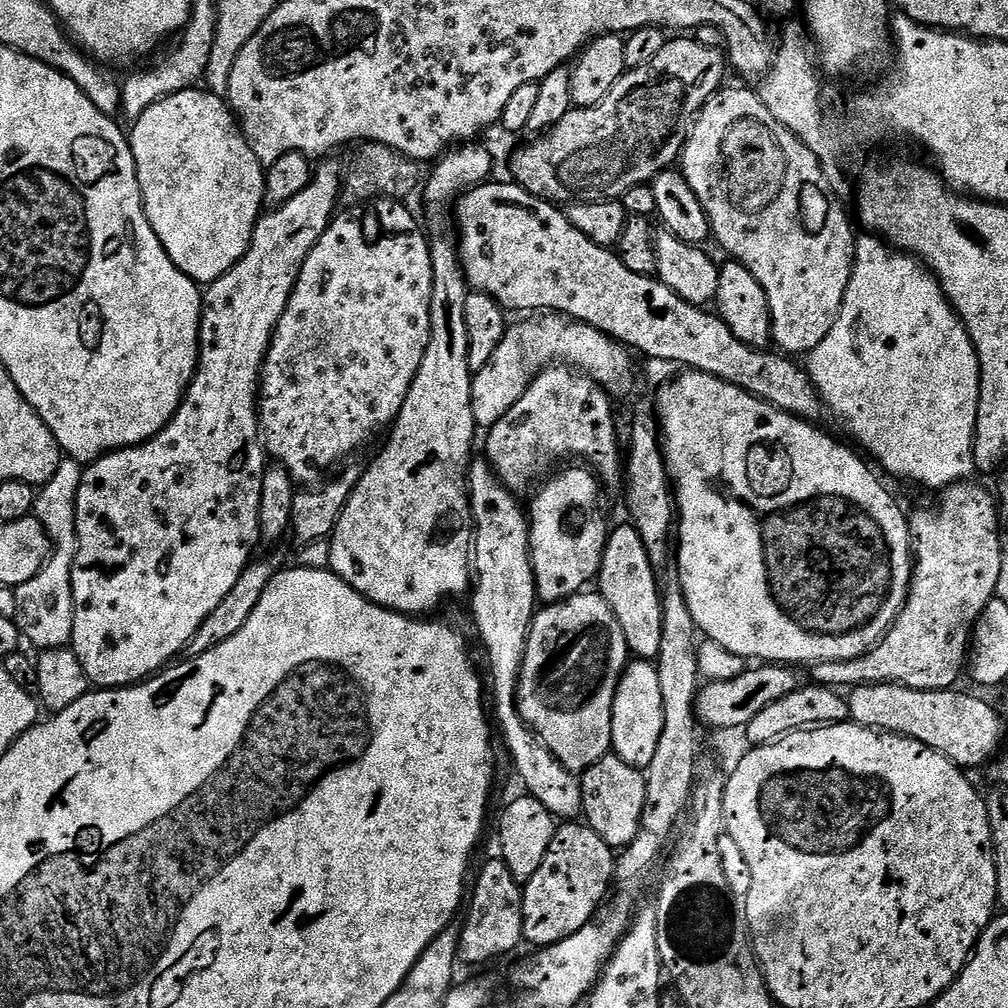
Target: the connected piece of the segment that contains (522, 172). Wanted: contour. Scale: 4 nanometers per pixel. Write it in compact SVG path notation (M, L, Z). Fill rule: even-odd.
M694 38L669 39L662 51L651 62L646 62L646 66L625 71L614 90L610 90L598 106L573 107L562 122L537 135L533 144L518 149L512 156L511 179L530 194L557 206L620 200L634 190L634 186L651 184L659 172L669 171L679 161L690 131L690 121L725 83L724 64L726 68L725 53L719 48L702 46Z

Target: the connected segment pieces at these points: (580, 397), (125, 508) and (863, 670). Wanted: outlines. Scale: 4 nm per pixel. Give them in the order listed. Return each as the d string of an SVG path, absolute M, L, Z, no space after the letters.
M549 366L537 374L535 380L529 384L526 394L518 398L516 405L506 414L502 414L502 418L498 418L492 428L487 429L486 459L496 472L497 478L517 494L523 494L528 487L531 489L537 482L543 481L557 467L555 464L559 460L568 460L571 456L576 459L573 461L590 466L605 489L611 490L619 484L621 487L626 468L622 463L622 436L616 433L616 420L612 417L612 403L613 397L588 373L568 366Z
M325 159L324 164L315 169L312 180L302 190L302 194L294 194L290 202L281 208L265 211L256 222L256 229L252 235L252 245L240 261L232 267L222 278L203 289L204 309L200 315L200 365L196 368L196 377L188 388L188 393L180 404L180 409L174 418L160 431L153 440L145 444L136 444L133 448L119 448L116 452L109 452L93 460L84 468L84 477L78 486L76 499L76 557L72 563L73 588L73 636L70 649L82 664L82 670L88 675L89 685L100 690L115 690L135 686L159 673L165 666L171 665L179 652L187 649L190 638L204 622L218 610L218 602L234 590L238 578L242 578L242 570L247 568L253 559L252 551L256 543L261 543L260 534L260 507L262 506L262 482L266 467L266 449L260 435L260 413L258 411L258 397L261 395L260 377L264 370L264 359L268 356L268 348L272 345L272 335L276 332L278 322L288 305L290 294L296 285L298 274L318 238L328 229L342 200L342 168L332 161Z
M961 482L952 484L939 493L936 508L924 508L911 513L912 585L904 608L892 624L892 628L879 644L858 658L842 662L826 662L811 665L811 683L833 690L851 690L861 684L901 684L914 690L948 690L965 671L972 630L986 606L997 595L1000 575L1004 572L1004 552L1000 549L1000 509L992 496L980 484Z

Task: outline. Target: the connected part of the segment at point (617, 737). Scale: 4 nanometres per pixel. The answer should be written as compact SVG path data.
M636 658L620 673L618 690L614 694L611 751L618 758L622 758L626 766L647 770L650 762L654 762L660 738L662 738L662 685L658 683L658 670L655 663Z

